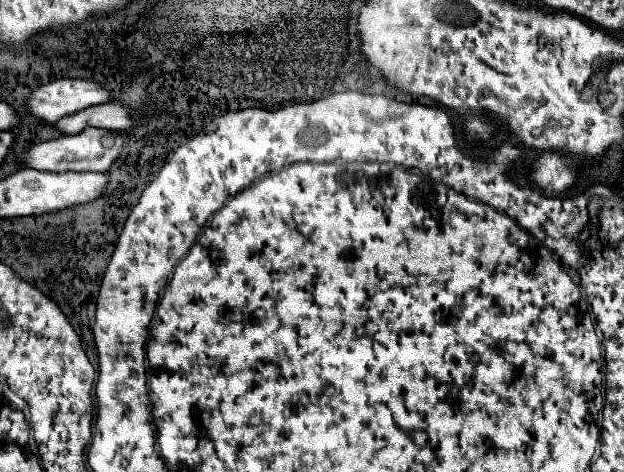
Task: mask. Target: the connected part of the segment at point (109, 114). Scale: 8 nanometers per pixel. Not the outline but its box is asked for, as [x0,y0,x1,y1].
[53,103,129,135]

